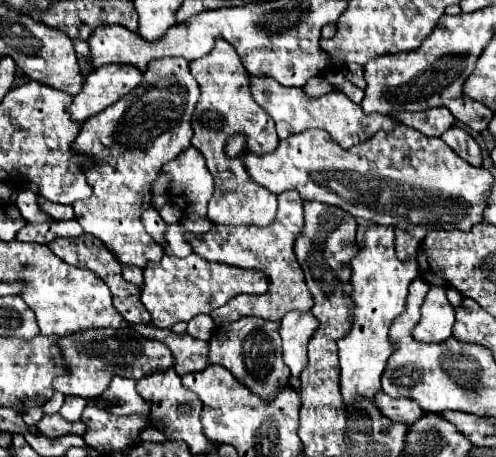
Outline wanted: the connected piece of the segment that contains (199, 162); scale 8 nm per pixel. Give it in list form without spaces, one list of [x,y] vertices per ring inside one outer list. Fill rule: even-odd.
[[[187,148],[175,160],[163,166],[163,172],[171,176],[169,202],[177,204],[183,214],[207,214],[207,204],[213,196],[213,176],[205,166],[205,158],[195,150]]]

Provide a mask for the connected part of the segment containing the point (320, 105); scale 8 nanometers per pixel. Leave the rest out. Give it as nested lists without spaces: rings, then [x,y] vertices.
[[[251,76],[251,94],[253,94],[255,102],[275,120],[279,140],[285,140],[291,134],[297,134],[297,132],[303,132],[309,128],[323,128],[343,148],[351,148],[359,142],[369,140],[379,130],[389,132],[399,126],[399,122],[389,118],[388,115],[363,114],[361,106],[351,102],[343,92],[329,92],[321,98],[307,98],[301,88],[283,88],[275,80]]]

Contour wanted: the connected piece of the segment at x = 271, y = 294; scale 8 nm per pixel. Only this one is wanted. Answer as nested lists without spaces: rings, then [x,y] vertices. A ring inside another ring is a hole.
[[[283,192],[277,198],[279,198],[277,218],[273,224],[269,224],[269,228],[257,228],[257,226],[233,228],[233,226],[213,224],[211,230],[203,238],[195,238],[195,236],[187,234],[195,254],[199,254],[211,262],[219,262],[219,264],[227,264],[227,266],[261,270],[269,280],[269,290],[265,294],[261,294],[261,296],[241,294],[237,298],[231,298],[225,306],[213,310],[211,318],[217,326],[235,322],[243,316],[259,316],[265,320],[279,322],[289,310],[309,312],[313,306],[313,298],[311,298],[305,278],[303,278],[303,270],[297,264],[295,252],[293,252],[293,242],[295,242],[297,234],[303,230],[303,200],[297,192]]]

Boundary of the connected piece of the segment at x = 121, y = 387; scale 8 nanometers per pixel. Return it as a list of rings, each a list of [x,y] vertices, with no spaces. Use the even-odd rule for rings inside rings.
[[[115,376],[111,386],[107,388],[107,392],[103,396],[113,402],[107,410],[117,414],[117,416],[127,416],[127,414],[145,414],[145,416],[149,416],[149,412],[151,412],[151,404],[147,404],[147,400],[143,400],[137,394],[135,382],[131,378]]]

